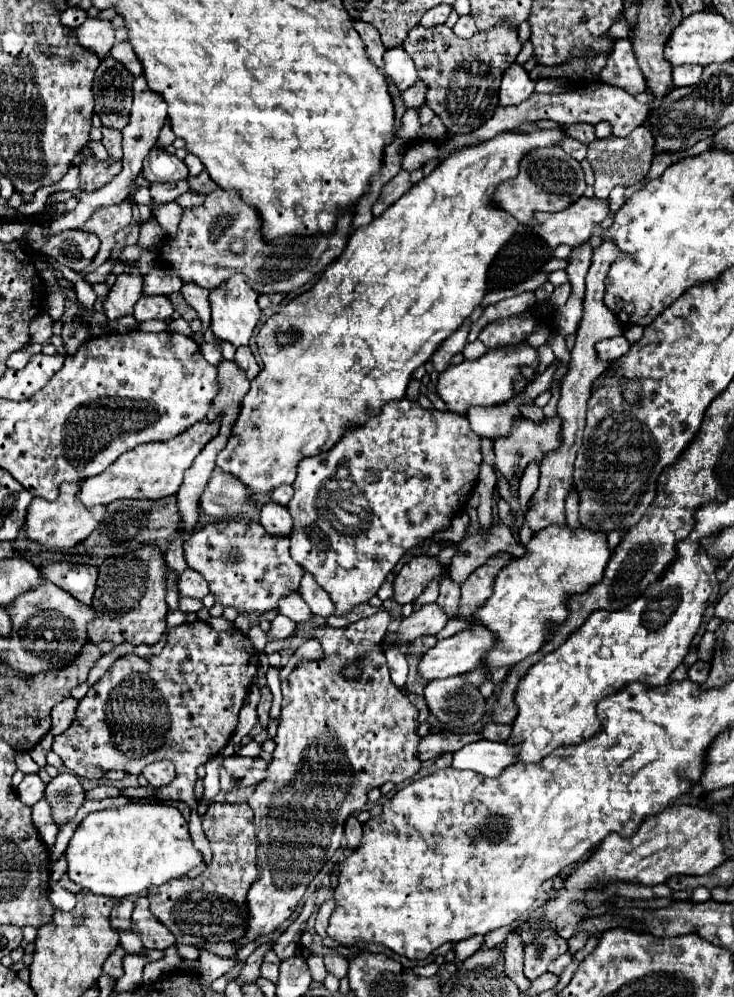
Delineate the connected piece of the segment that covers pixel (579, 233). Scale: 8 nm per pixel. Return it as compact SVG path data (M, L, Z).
M580 197L570 207L556 213L534 213L536 225L526 225L524 229L538 235L550 249L558 245L578 247L586 243L594 227L608 215L608 203L596 197Z

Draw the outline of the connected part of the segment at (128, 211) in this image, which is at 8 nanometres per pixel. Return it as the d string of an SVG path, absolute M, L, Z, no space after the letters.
M124 201L122 205L110 205L110 207L96 209L96 211L92 213L92 217L90 217L86 223L82 223L82 225L78 227L78 229L82 229L82 231L94 233L94 235L100 239L100 243L102 243L102 247L100 247L100 255L90 263L90 269L86 269L86 273L92 271L92 269L96 269L98 265L102 265L104 261L110 259L110 253L112 253L112 235L116 235L122 227L128 227L130 221L132 221L132 207L130 207L128 201Z

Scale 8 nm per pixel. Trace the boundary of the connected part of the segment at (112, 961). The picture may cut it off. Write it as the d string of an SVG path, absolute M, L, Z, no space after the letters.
M114 949L114 953L110 953L110 957L104 963L104 973L110 975L112 979L122 977L122 959L124 959L124 949Z

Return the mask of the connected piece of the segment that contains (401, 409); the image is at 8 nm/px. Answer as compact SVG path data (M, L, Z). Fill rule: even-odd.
M410 399L390 401L382 407L382 411L378 415L370 417L370 421L366 421L366 425L362 425L362 429L350 429L350 433L346 433L346 437L342 437L342 441L338 441L338 445L334 445L334 449L330 449L330 453L322 453L322 457L308 457L306 461L300 461L294 497L288 503L290 515L294 519L294 527L290 533L290 553L292 553L294 561L298 561L316 579L316 583L330 595L330 599L336 605L336 615L344 615L352 607L366 603L370 597L376 595L376 591L384 583L386 575L396 567L396 563L400 561L400 557L404 553L408 553L412 547L418 547L420 541L426 541L432 535L436 535L452 525L452 517L464 507L464 499L460 493L462 493L462 489L464 491L472 489L472 485L476 483L476 477L478 477L480 463L482 463L480 437L470 429L466 417L446 415L436 409L432 409L432 411L422 409L418 401L410 401Z

